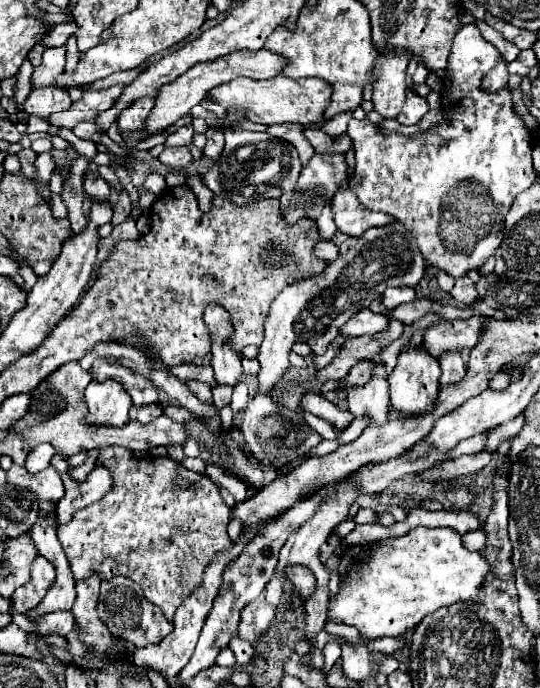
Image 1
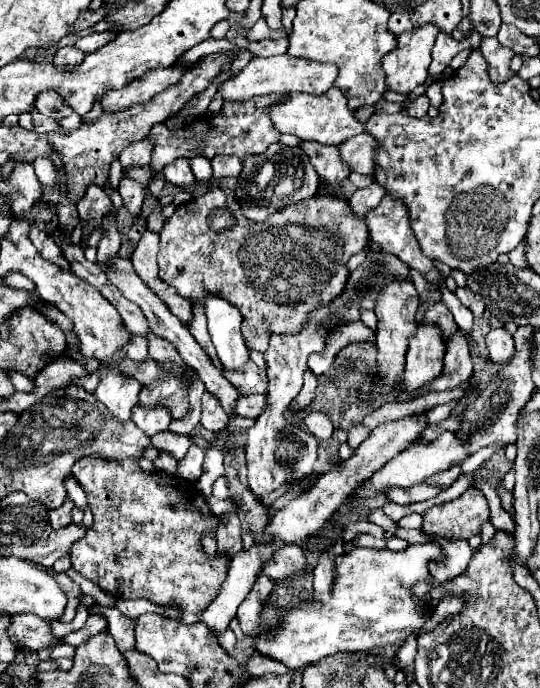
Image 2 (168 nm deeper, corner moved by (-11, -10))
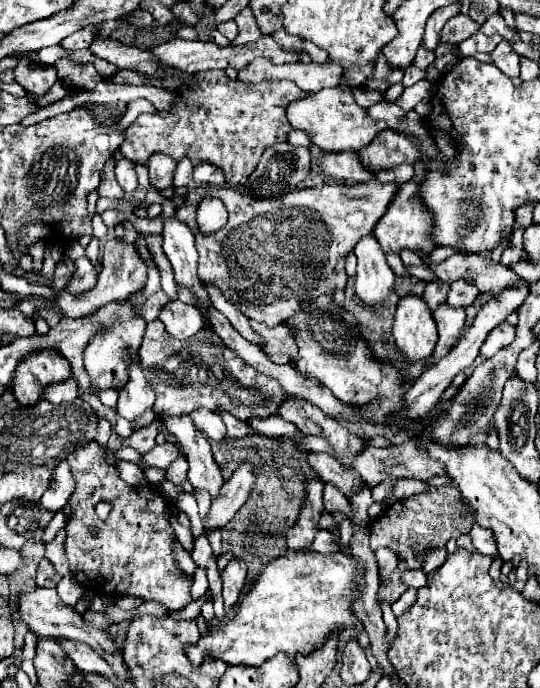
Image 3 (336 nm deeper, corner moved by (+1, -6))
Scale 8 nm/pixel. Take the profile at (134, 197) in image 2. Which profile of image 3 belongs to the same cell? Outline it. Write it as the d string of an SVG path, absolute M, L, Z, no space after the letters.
M112 157L104 165L104 175L102 175L102 181L100 181L100 187L98 187L98 195L100 197L112 197L112 199L122 199L124 197L122 187L116 183L114 167L116 167L116 159Z

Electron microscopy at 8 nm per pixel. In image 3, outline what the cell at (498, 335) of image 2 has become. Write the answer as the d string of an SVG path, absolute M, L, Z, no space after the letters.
M504 321L504 323L500 323L496 329L492 329L492 333L488 335L488 339L484 341L484 345L482 345L482 349L480 349L480 355L488 359L488 357L496 355L502 347L510 345L512 339L514 339L514 327Z

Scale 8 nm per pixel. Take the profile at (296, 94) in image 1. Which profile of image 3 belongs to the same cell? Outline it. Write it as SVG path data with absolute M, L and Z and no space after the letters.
M322 89L320 93L314 93L314 95L308 95L308 97L300 99L300 101L290 103L288 119L290 119L292 129L306 131L320 149L332 151L332 153L360 151L380 131L388 129L388 127L384 127L384 123L380 123L376 119L368 119L366 107L360 107L354 101L352 93L342 91L342 89Z

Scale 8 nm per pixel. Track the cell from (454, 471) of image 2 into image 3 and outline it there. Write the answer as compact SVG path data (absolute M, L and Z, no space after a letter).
M390 480L390 481L381 483L380 485L372 489L372 495L374 500L378 503L381 503L385 497L389 496L392 492L395 481L396 480Z

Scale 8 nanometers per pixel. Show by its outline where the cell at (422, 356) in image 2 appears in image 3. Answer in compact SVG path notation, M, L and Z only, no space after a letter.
M408 295L398 301L392 335L402 355L424 359L436 347L436 323L432 311L418 295Z

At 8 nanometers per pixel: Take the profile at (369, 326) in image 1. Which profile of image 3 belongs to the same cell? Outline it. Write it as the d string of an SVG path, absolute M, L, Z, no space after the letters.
M252 321L252 329L264 339L262 351L272 359L272 363L290 363L296 355L296 343L288 327L264 327L264 323Z

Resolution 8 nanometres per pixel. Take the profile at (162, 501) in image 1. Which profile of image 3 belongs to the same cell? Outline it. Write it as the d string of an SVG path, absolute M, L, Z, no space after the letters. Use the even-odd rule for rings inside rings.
M88 443L72 451L66 459L72 467L72 475L76 481L76 489L70 497L70 507L74 509L72 519L66 525L66 555L70 561L70 571L78 579L78 583L92 591L98 597L110 597L118 599L124 595L132 595L144 601L158 601L170 611L178 611L186 607L192 597L190 597L190 587L192 579L188 579L174 563L172 557L172 541L176 541L176 535L168 523L168 501L160 495L160 491L152 487L130 487L126 485L120 477L116 467L110 467L106 463L106 453L98 443ZM106 501L112 505L112 511L108 519L98 519L94 507L96 503ZM92 527L98 529L98 535L94 537L90 531Z

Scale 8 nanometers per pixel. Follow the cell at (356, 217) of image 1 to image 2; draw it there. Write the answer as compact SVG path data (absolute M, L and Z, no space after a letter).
M384 197L376 209L364 215L370 241L380 245L382 251L398 255L404 263L420 273L432 269L432 261L420 251L420 245L410 229L408 211L400 201Z

